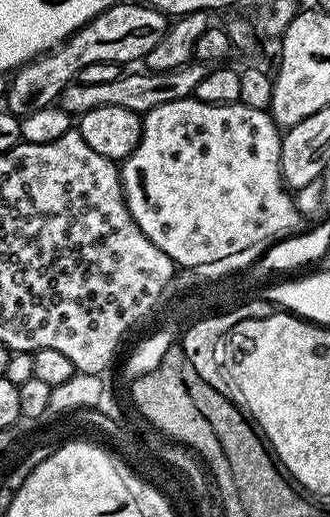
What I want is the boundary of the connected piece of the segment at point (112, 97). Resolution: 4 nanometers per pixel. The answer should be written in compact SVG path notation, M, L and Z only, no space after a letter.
M192 59L187 65L173 67L173 71L160 73L124 72L113 83L89 83L81 85L72 83L65 87L65 91L58 99L58 106L72 115L82 115L85 111L93 111L93 107L125 107L129 111L140 115L153 111L153 107L161 107L161 103L177 103L177 99L195 96L197 83L205 79L208 66Z

